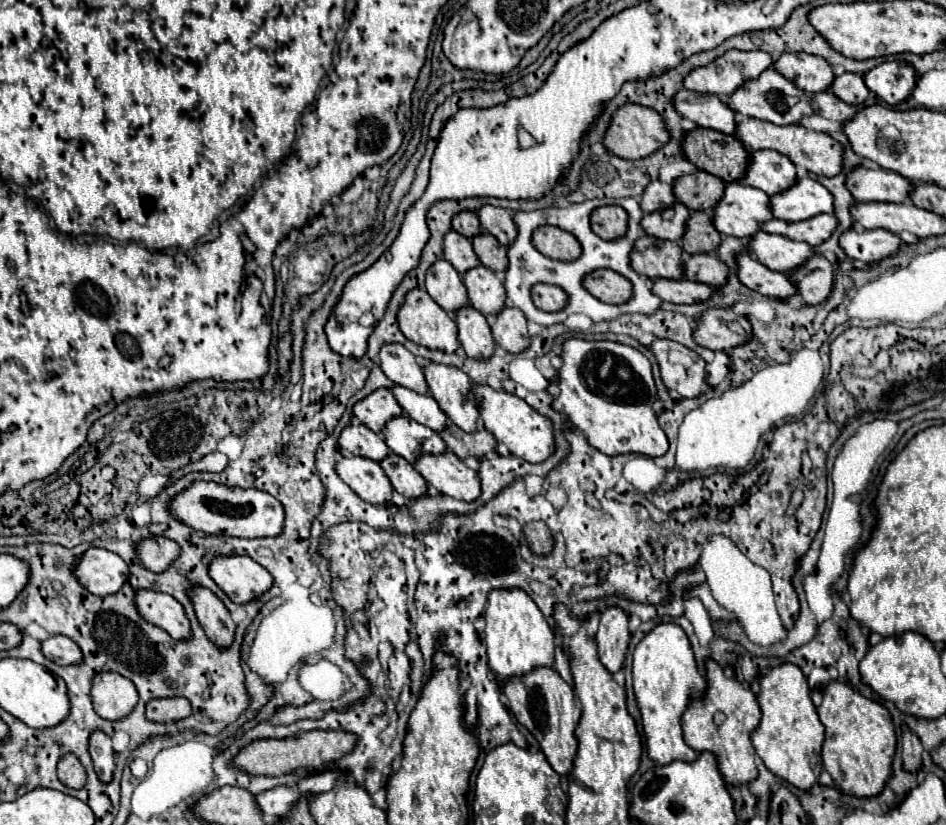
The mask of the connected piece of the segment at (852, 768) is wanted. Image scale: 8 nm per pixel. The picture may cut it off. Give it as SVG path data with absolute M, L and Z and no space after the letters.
M840 679L826 685L822 695L824 699L818 707L818 717L826 727L826 741L822 747L824 769L844 795L858 799L880 795L892 777L892 757L896 751L896 731L888 709L862 697Z

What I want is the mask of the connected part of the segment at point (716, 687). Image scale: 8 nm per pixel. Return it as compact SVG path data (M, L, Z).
M716 661L706 663L706 681L708 689L704 699L694 701L682 719L684 741L694 751L714 753L718 759L720 775L728 785L744 785L758 777L758 769L754 765L756 753L750 743L750 733L760 723L760 707L756 703L756 695L746 691L746 687L734 677L728 679L724 669Z

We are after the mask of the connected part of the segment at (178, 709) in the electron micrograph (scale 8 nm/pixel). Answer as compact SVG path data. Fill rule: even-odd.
M184 697L152 699L152 703L146 703L146 717L156 723L174 723L190 715L192 715L192 707Z

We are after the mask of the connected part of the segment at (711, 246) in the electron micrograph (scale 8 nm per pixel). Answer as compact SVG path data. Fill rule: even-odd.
M692 211L688 219L688 231L682 239L682 249L690 255L712 253L718 249L722 235L712 225L712 211Z

